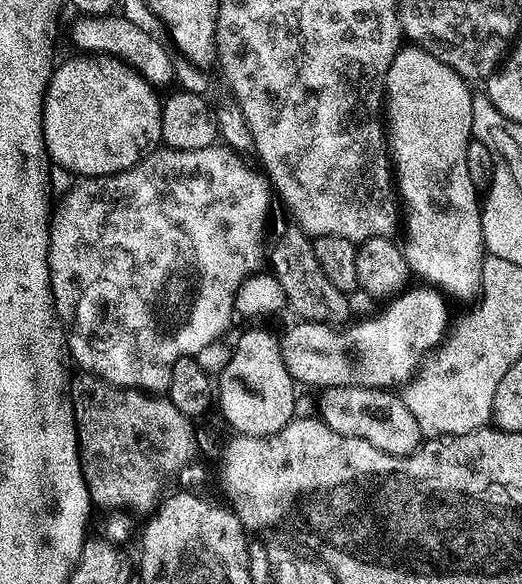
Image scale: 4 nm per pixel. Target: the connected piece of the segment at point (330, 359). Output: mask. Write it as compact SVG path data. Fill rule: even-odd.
M431 286L419 287L395 297L379 320L353 323L340 331L331 324L296 322L285 336L279 337L282 362L292 379L297 385L309 384L315 390L341 388L347 384L385 390L395 389L395 384L407 385L421 359L420 352L435 349L449 327L445 297Z

